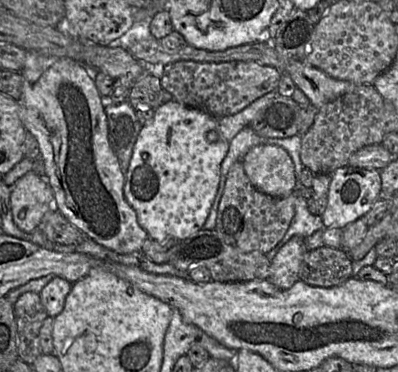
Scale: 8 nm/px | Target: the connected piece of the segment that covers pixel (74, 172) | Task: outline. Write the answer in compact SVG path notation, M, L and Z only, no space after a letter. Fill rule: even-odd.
M27 51L26 59L20 73L22 75L22 88L21 96L17 100L19 103L20 119L27 132L31 133L39 143L42 173L43 177L52 188L54 194L54 208L60 211L64 217L78 228L86 237L91 238L98 244L112 251L119 254L130 254L136 251L142 251L143 243L148 238L148 234L139 225L135 210L124 197L125 172L122 170L118 158L110 145L107 116L104 110L105 101L98 92L92 75L96 73L96 71L93 68L86 67L85 64L80 64L69 57L58 57L37 51Z

